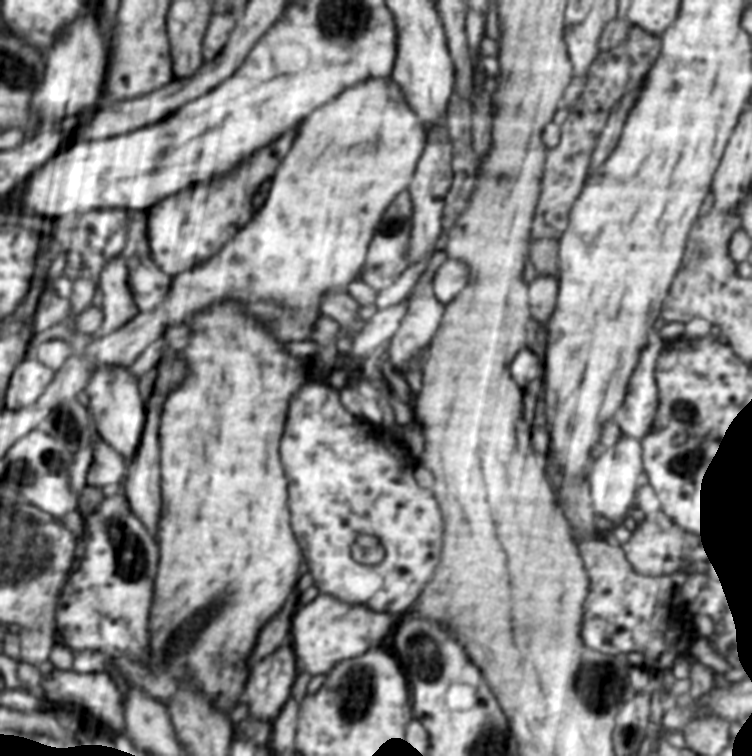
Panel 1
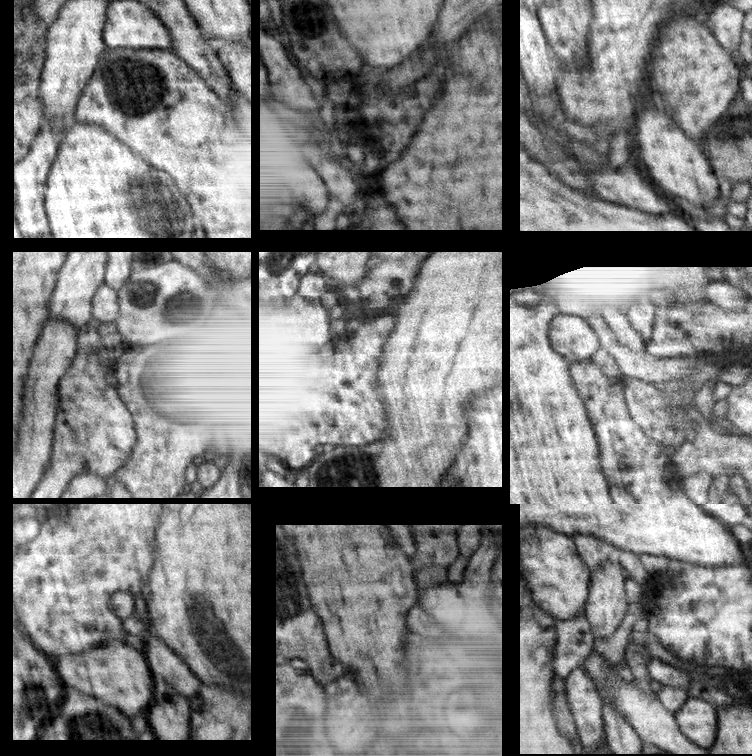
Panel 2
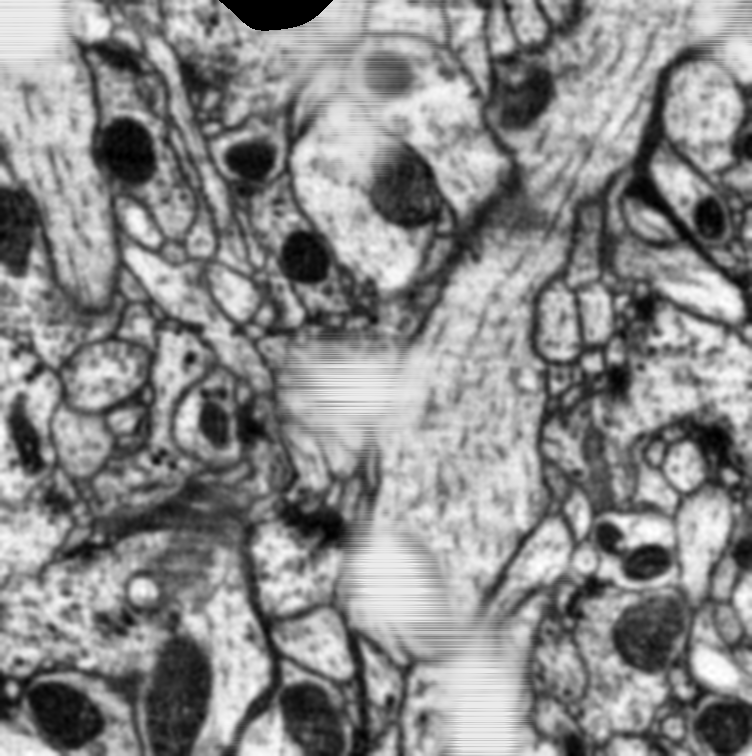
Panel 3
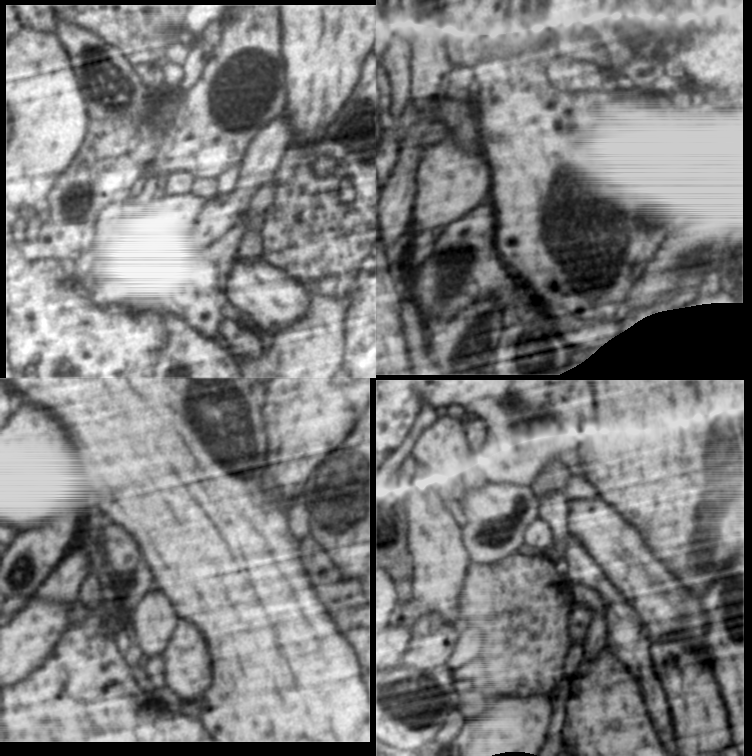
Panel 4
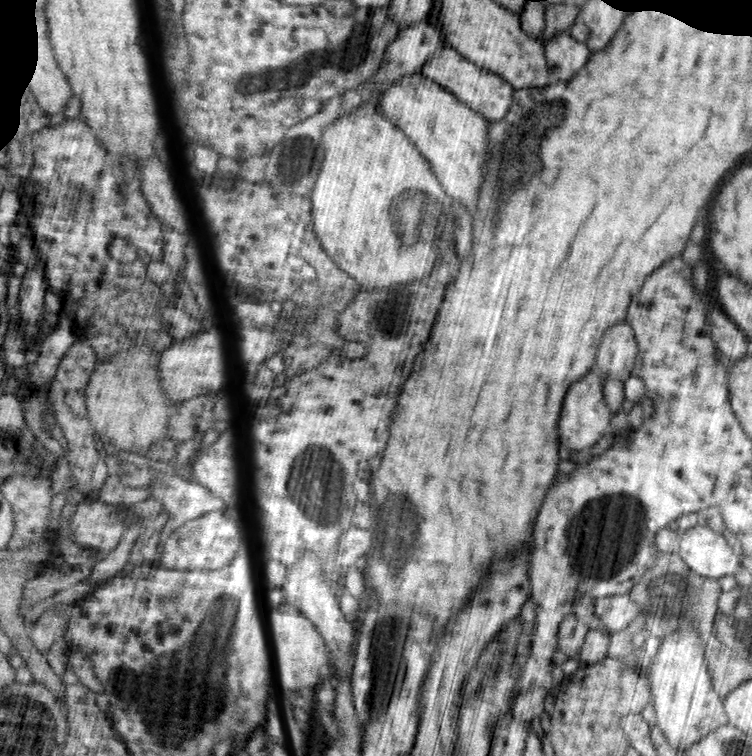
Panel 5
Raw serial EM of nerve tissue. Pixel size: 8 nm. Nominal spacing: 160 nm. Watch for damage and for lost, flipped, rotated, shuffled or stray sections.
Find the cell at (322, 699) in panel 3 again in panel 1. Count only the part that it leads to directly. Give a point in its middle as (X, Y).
(359, 716)

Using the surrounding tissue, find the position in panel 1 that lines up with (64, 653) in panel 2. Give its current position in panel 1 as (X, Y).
(388, 597)

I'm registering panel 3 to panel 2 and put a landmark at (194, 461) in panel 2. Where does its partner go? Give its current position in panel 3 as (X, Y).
(660, 711)

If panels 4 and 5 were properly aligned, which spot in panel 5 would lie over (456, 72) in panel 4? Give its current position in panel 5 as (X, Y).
(272, 554)

